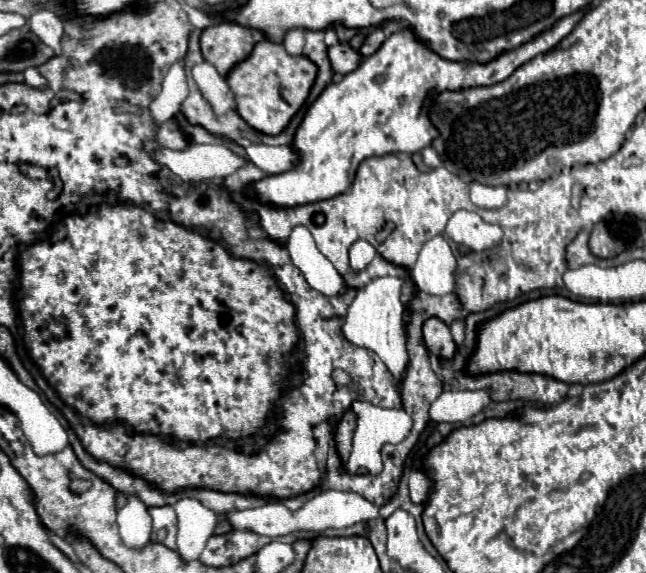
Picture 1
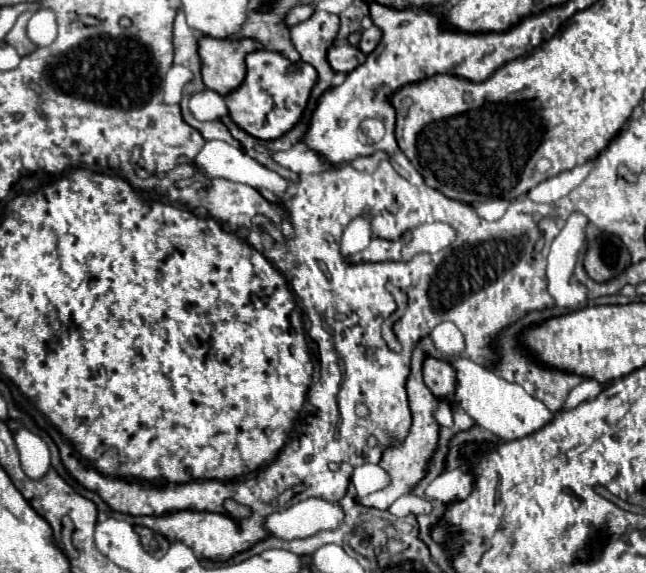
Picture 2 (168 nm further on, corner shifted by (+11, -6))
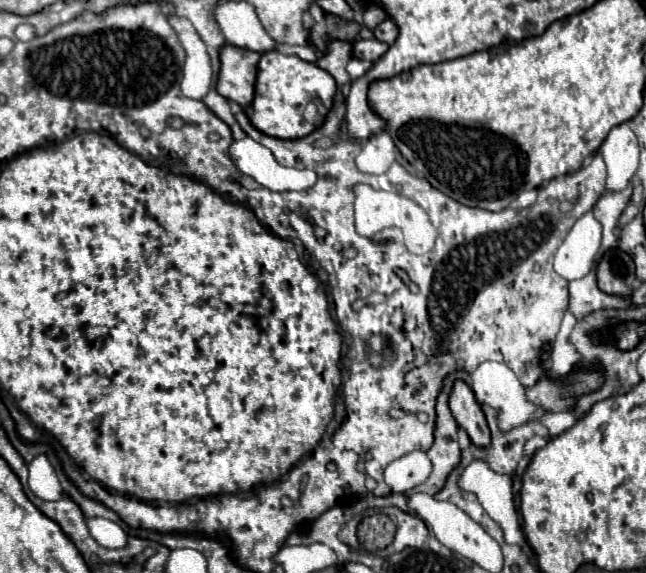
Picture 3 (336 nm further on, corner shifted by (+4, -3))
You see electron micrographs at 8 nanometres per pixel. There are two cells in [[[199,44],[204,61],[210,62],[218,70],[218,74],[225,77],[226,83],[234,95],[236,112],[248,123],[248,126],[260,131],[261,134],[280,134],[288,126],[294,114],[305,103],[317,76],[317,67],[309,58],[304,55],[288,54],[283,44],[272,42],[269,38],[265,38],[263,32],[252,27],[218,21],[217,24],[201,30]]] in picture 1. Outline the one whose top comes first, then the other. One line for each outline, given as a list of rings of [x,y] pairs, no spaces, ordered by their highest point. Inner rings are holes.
[[[228,21],[201,30],[199,44],[204,61],[208,61],[226,77],[232,66],[250,55],[254,45],[265,39],[260,30]]]
[[[269,38],[256,43],[250,55],[232,66],[225,80],[233,92],[235,110],[240,117],[261,134],[280,134],[294,114],[300,110],[312,89],[317,67],[306,56],[292,56],[283,44]]]

